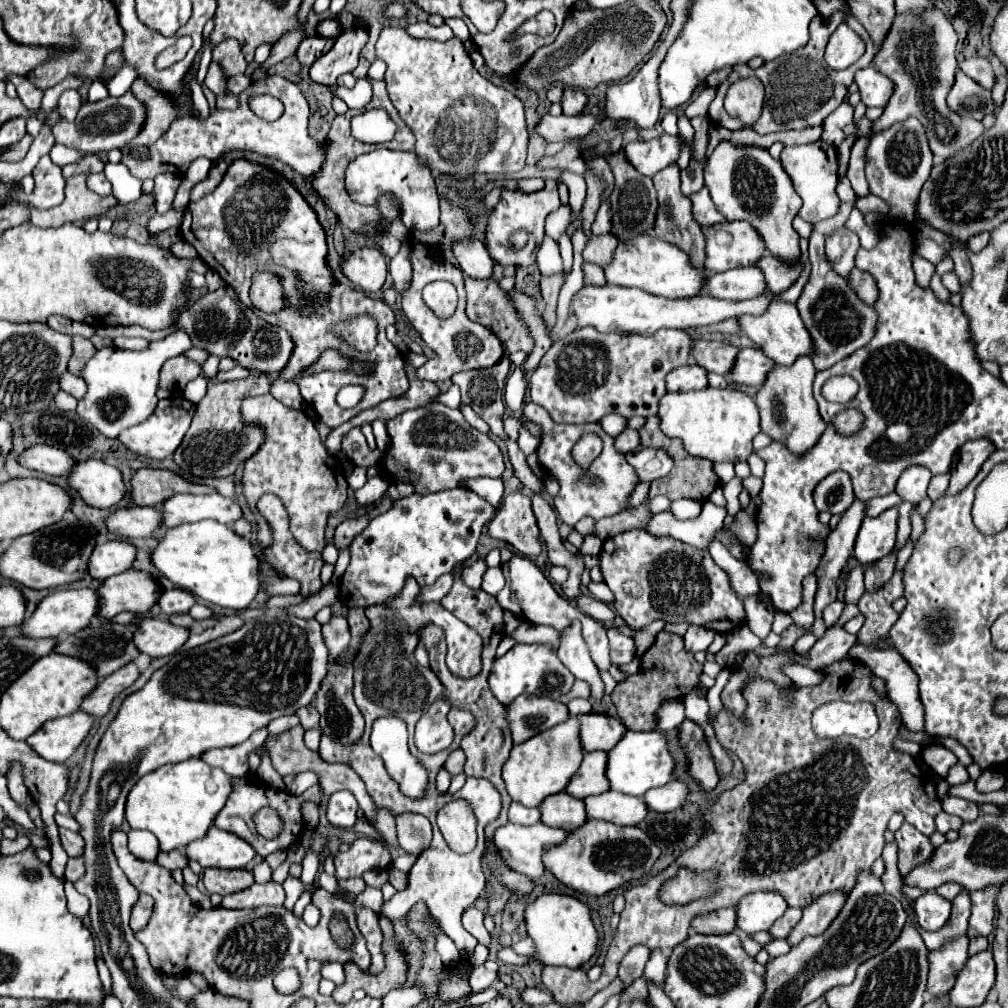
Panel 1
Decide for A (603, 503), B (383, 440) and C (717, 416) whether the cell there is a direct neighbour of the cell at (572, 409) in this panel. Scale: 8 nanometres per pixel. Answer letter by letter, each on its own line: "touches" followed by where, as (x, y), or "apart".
A: touches (556, 421)
B: apart
C: touches (658, 403)

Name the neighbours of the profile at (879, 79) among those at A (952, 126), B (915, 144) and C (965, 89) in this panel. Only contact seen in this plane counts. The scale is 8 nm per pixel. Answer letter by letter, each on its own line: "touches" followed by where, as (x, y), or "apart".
A: touches (888, 78)
B: apart
C: apart

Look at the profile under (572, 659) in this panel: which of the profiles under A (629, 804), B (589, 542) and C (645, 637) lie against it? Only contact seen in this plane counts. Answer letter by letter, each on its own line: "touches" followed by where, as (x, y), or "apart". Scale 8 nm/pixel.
A: apart
B: apart
C: apart

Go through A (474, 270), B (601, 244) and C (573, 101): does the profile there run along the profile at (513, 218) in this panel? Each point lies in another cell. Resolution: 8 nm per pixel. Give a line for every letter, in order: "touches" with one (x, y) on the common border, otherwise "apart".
A: touches (489, 254)
B: apart
C: apart

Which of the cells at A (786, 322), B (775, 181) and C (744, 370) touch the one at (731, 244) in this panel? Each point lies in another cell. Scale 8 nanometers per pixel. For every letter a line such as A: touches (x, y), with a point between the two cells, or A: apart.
A: apart
B: touches (753, 229)
C: apart

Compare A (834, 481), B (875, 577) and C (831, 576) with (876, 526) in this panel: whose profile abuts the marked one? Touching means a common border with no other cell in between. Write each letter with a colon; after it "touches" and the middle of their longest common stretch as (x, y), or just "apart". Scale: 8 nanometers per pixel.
A: apart
B: touches (880, 559)
C: touches (856, 536)

